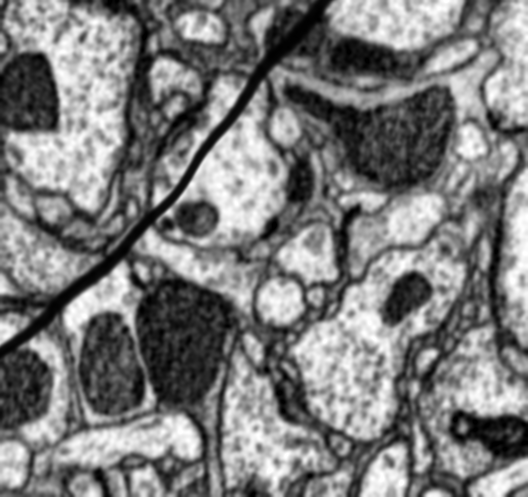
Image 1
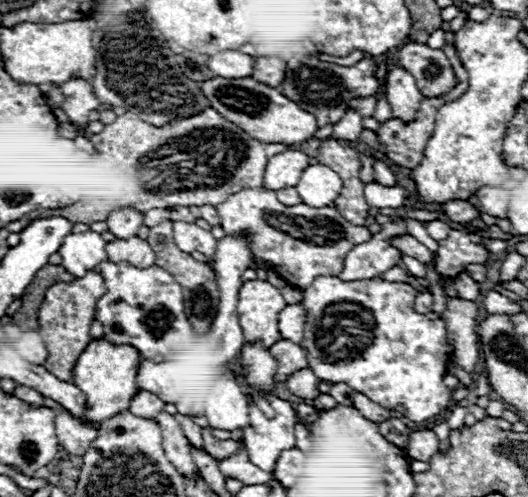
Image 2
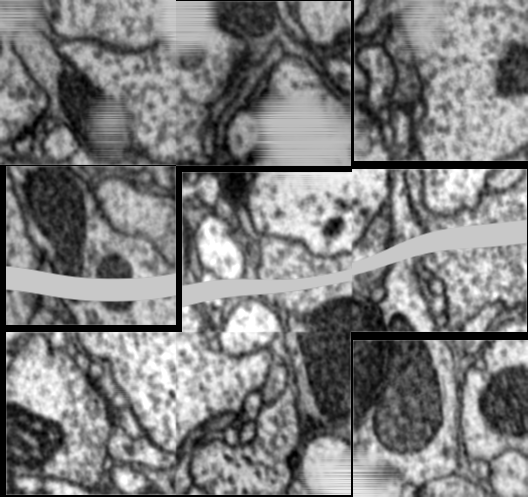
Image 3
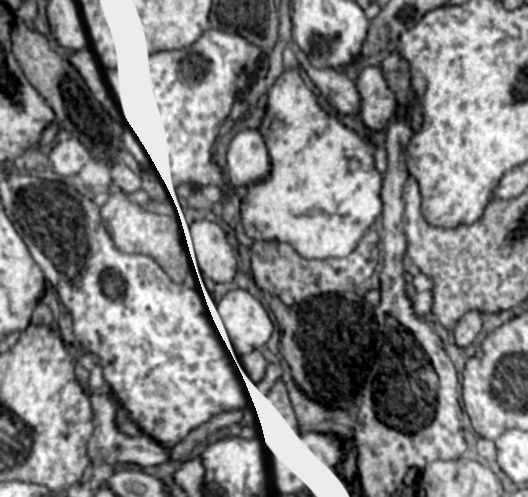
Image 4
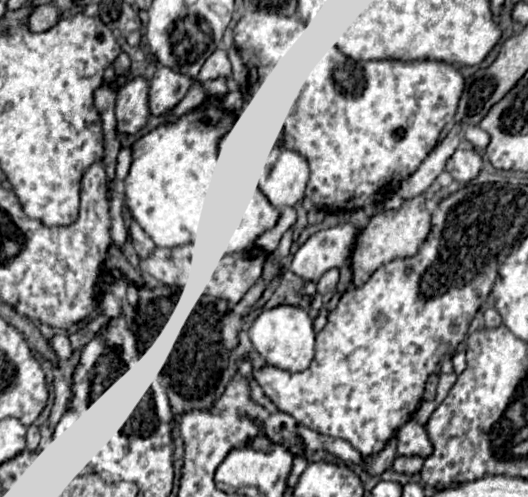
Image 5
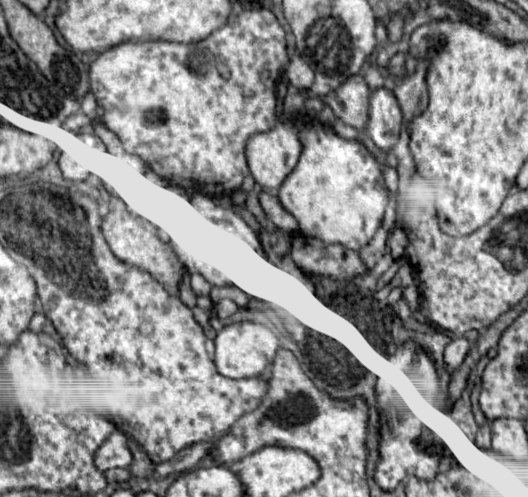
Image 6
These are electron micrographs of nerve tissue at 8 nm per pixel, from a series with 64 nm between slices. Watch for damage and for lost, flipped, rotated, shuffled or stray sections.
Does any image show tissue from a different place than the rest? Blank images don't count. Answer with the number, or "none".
2

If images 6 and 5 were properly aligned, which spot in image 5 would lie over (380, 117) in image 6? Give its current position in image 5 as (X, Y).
(134, 111)

